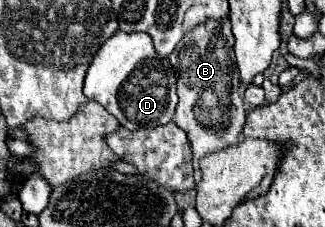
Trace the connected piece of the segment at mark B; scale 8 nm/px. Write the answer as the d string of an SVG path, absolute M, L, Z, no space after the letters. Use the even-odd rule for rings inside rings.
M209 18L203 24L187 30L175 50L167 56L177 76L179 104L175 110L175 124L189 136L193 148L193 164L205 154L235 146L243 138L245 108L239 96L239 72L235 70L231 20Z

